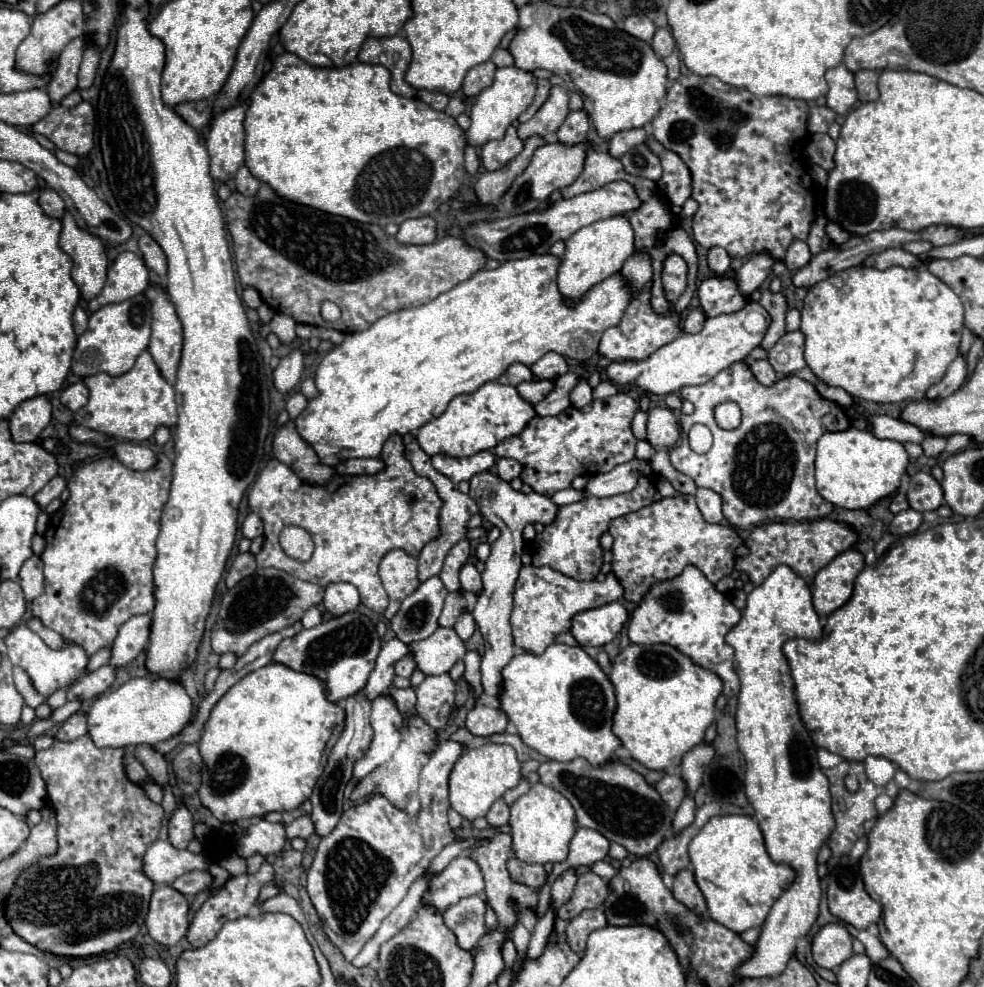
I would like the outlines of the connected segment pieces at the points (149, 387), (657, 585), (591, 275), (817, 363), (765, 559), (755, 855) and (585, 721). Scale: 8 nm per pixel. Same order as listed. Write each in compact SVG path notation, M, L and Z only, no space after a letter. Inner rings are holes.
M148 352L140 354L130 372L122 376L94 374L84 378L84 384L90 390L90 400L84 408L74 412L76 424L134 442L148 440L154 434L154 430L162 424L170 428L176 424L178 414L174 402L174 388L162 378L158 366L154 364Z
M686 566L682 574L670 580L654 582L644 594L628 622L628 638L632 644L670 644L682 654L688 654L698 666L716 672L722 682L726 698L738 696L740 682L734 672L734 650L726 644L724 636L740 620L740 610L730 598L716 590L716 586L696 568Z
M612 216L578 230L566 242L566 254L558 270L560 292L568 298L568 302L572 302L572 298L580 298L580 294L588 292L594 284L620 272L626 258L632 256L634 250L634 230L626 216Z
M854 266L842 272L834 272L830 274L826 280L814 284L808 292L808 296L804 298L804 308L802 308L802 326L800 330L806 336L806 364L812 368L812 372L826 384L830 386L840 386L844 388L848 394L862 398L862 400L872 400L872 402L904 402L904 400L914 400L920 394L924 394L932 384L940 382L946 374L946 368L950 366L950 362L958 356L958 346L960 346L960 336L962 336L962 328L964 328L964 308L960 298L934 274L930 274L926 268L902 268L902 266L894 266L888 268L884 272L876 270L876 268L868 268L868 266Z
M828 518L812 520L812 522L768 522L760 524L752 530L752 534L746 540L746 546L750 548L750 554L736 560L736 570L746 572L754 586L764 582L768 574L780 566L790 566L796 574L800 574L808 584L812 584L816 576L816 560L818 570L824 568L832 558L842 554L844 550L852 548L856 544L856 532L848 528L846 524L832 522Z
M746 814L710 818L708 826L690 842L690 860L710 916L738 934L762 926L774 900L796 876L788 864L778 864L768 856L760 826Z
M550 644L538 656L524 652L504 666L502 676L504 694L500 696L500 708L516 724L520 738L542 756L558 762L582 756L592 766L600 766L620 748L622 742L612 734L614 686L598 662L580 646Z

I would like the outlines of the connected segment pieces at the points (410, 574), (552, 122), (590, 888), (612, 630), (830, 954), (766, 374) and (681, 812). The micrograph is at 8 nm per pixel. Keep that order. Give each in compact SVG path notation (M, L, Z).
M404 550L388 552L380 562L380 580L390 596L390 604L384 612L384 618L392 620L394 614L400 610L402 600L420 586L416 558L412 558Z
M552 86L548 100L542 104L542 108L524 124L518 126L518 134L522 140L530 136L542 136L548 142L554 142L556 130L570 114L568 108L568 92L562 86Z
M586 872L578 878L576 888L574 888L574 896L570 898L570 902L558 910L558 918L572 920L582 910L600 908L604 904L606 896L608 896L608 882L594 872Z
M620 602L578 612L572 618L572 636L580 646L604 646L614 640L628 620L628 612Z
M830 922L818 930L812 940L812 958L828 970L836 970L840 962L852 956L852 936L850 932L838 924Z
M760 360L760 362L752 362L750 364L750 370L754 374L754 378L764 384L764 386L772 386L778 382L778 374L774 372L774 368L770 366L768 360Z
M686 796L686 798L682 800L682 804L678 806L678 810L676 810L676 814L674 814L674 820L672 820L672 830L674 830L674 834L680 834L686 826L692 824L694 810L696 810L694 798L692 798L692 796Z

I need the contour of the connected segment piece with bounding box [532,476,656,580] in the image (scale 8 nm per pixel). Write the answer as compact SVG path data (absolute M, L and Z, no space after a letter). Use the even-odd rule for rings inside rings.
M640 476L632 492L618 494L612 498L584 498L580 502L560 506L552 524L544 528L542 534L534 538L534 566L550 566L574 580L594 580L602 566L602 546L600 536L608 530L616 516L626 516L648 504L656 494L656 484L650 476Z

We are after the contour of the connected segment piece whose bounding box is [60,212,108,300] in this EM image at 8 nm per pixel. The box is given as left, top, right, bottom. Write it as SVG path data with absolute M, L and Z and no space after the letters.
M66 212L62 218L60 248L72 258L72 280L80 288L84 300L92 300L100 294L106 282L106 250L104 242L86 230L80 230L74 218Z

